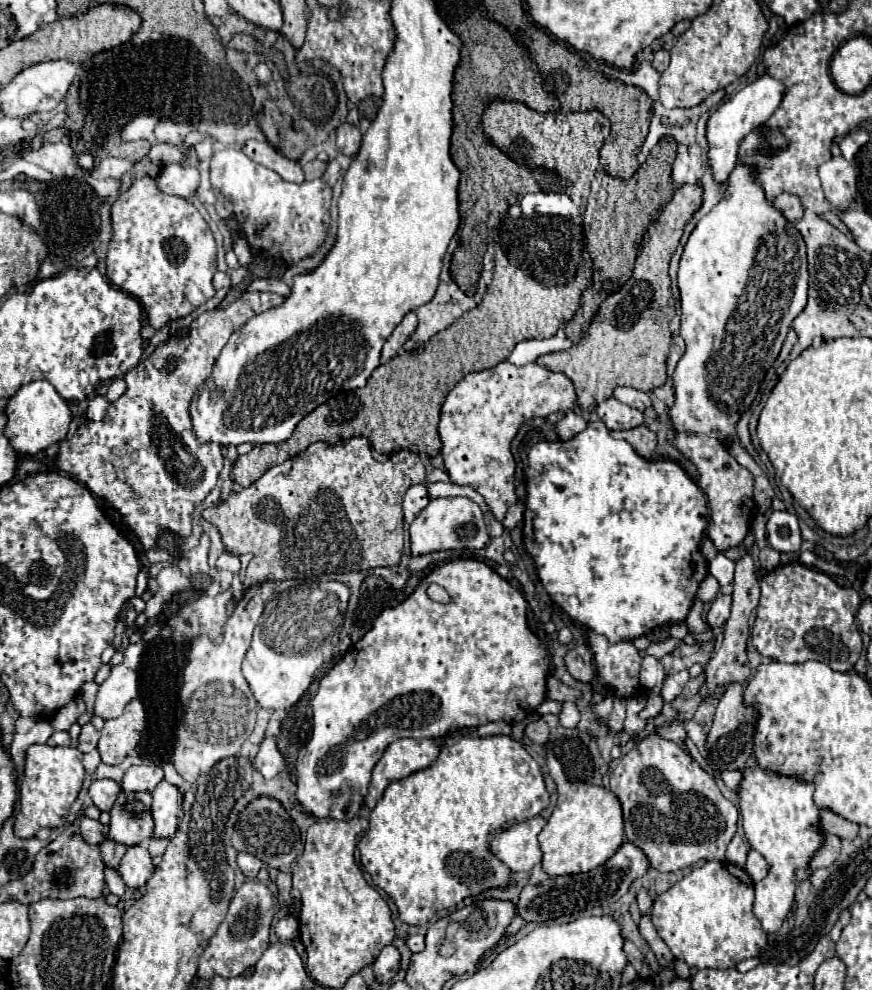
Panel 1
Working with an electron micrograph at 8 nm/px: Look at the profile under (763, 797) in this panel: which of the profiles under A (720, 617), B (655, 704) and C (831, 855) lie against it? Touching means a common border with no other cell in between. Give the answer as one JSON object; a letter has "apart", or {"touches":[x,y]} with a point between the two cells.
{"A":"apart","B":"apart","C":{"touches":[816,850]}}

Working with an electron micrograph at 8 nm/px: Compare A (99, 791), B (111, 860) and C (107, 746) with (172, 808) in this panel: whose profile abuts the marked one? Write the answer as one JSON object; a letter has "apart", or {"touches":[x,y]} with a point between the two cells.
{"A":"apart","B":"apart","C":"apart"}

